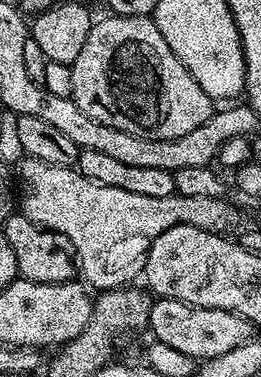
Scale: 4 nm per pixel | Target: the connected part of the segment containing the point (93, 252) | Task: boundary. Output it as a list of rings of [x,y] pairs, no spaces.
[[[30,157],[21,161],[18,170],[20,170],[18,204],[21,213],[42,228],[64,234],[72,242],[76,266],[79,275],[83,276],[81,279],[91,289],[96,288],[95,291],[98,292],[110,291],[133,283],[135,281],[133,279],[145,271],[148,250],[151,249],[152,242],[162,233],[184,227],[225,236],[245,231],[241,210],[222,196],[189,197],[174,193],[167,197],[145,197],[144,194],[129,193],[128,190],[112,186],[100,186],[99,183],[84,178],[75,167],[52,166],[50,163]]]

